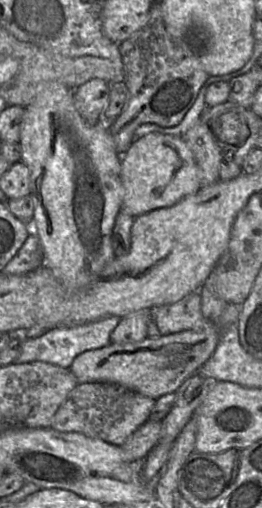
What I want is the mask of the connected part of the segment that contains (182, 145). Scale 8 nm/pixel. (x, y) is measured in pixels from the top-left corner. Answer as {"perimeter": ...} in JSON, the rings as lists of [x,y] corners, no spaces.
{"perimeter":[[[150,133],[134,139],[121,155],[124,197],[121,211],[134,218],[152,210],[170,207],[201,187],[193,154],[182,137]]]}

